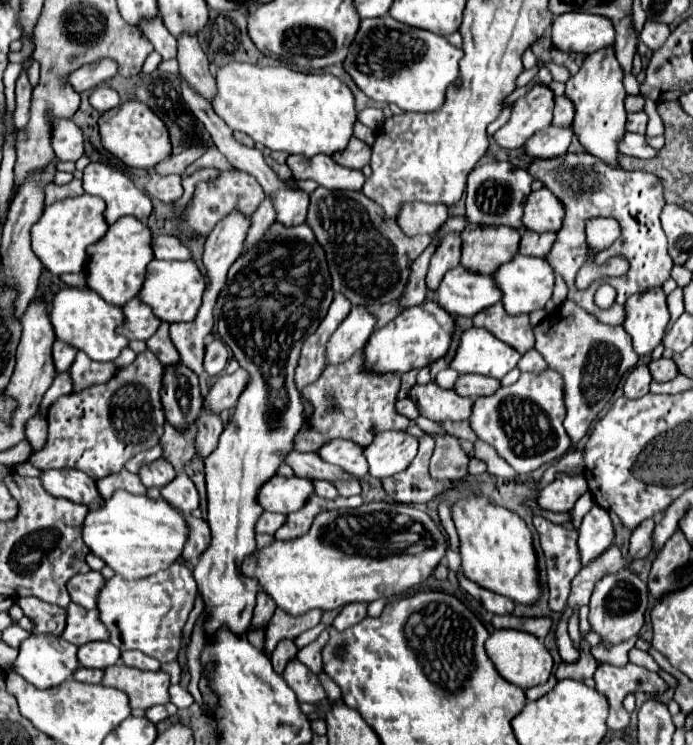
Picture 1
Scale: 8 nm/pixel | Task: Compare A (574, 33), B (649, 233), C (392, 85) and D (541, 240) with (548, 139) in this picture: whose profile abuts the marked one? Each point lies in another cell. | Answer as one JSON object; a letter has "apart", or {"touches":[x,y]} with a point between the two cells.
{"A":"apart","B":{"touches":[549,159]},"C":"apart","D":"apart"}

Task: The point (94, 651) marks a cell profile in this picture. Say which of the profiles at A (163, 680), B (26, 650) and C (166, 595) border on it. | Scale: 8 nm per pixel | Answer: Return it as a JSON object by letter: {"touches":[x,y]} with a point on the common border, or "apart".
{"A":{"touches":[111,665]},"B":{"touches":[76,657]},"C":{"touches":[115,645]}}

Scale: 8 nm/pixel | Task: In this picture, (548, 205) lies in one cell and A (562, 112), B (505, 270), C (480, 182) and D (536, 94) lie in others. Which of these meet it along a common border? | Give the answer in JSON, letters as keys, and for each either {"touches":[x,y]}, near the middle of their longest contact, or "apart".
{"A":"apart","B":"apart","C":{"touches":[523,210]},"D":"apart"}

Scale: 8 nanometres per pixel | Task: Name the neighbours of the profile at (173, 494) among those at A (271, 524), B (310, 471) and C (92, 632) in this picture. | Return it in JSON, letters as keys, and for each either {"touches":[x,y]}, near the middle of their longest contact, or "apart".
{"A":"apart","B":"apart","C":"apart"}

